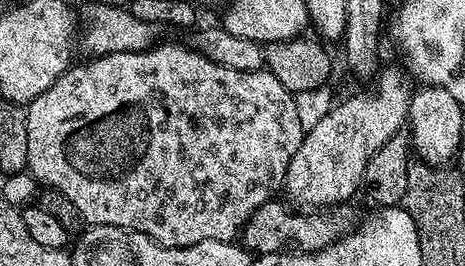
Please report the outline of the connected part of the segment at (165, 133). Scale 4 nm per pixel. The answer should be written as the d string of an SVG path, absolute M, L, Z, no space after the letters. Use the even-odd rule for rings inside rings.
M158 42L145 51L127 51L98 55L78 65L70 66L39 97L35 97L25 107L27 117L27 161L28 170L33 178L46 188L63 193L67 201L77 210L86 224L115 225L123 229L131 229L151 237L163 247L186 247L199 245L199 241L234 242L242 234L247 220L259 205L270 202L273 186L278 186L287 173L287 165L291 165L291 157L295 157L295 149L299 149L303 128L299 125L299 113L295 113L295 101L291 92L267 69L260 71L236 71L223 65L215 65L207 57L194 51L192 46L181 43Z

